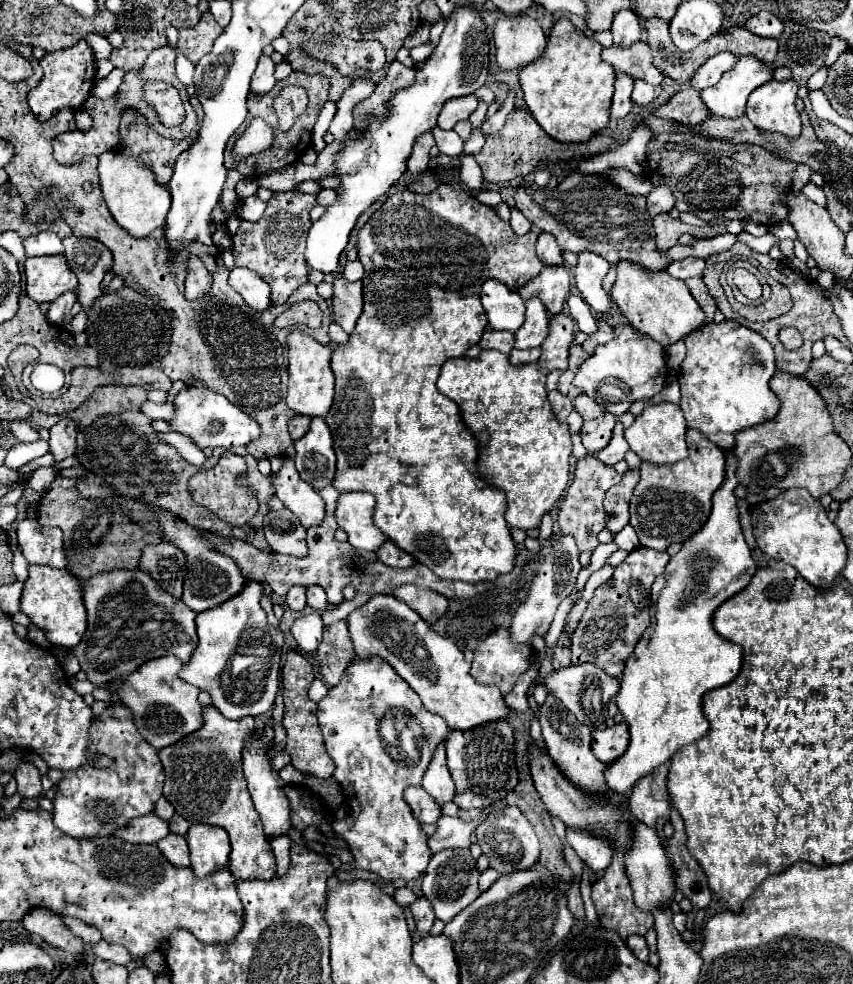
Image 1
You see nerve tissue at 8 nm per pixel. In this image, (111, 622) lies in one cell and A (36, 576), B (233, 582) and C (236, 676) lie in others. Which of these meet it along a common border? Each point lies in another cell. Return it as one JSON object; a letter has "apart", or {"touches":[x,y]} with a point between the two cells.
{"A":{"touches":[86,618]},"B":{"touches":[188,606]},"C":{"touches":[196,639]}}

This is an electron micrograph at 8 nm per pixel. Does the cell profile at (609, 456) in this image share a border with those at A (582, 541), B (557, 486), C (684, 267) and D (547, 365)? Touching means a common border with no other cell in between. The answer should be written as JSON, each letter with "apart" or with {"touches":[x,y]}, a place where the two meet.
{"A":{"touches":[602,460]},"B":"apart","C":"apart","D":"apart"}

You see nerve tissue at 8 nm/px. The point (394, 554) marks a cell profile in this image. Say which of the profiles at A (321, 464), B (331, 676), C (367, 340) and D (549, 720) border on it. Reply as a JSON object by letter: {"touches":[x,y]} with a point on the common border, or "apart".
{"A":"apart","B":"apart","C":{"touches":[402,550]},"D":"apart"}

